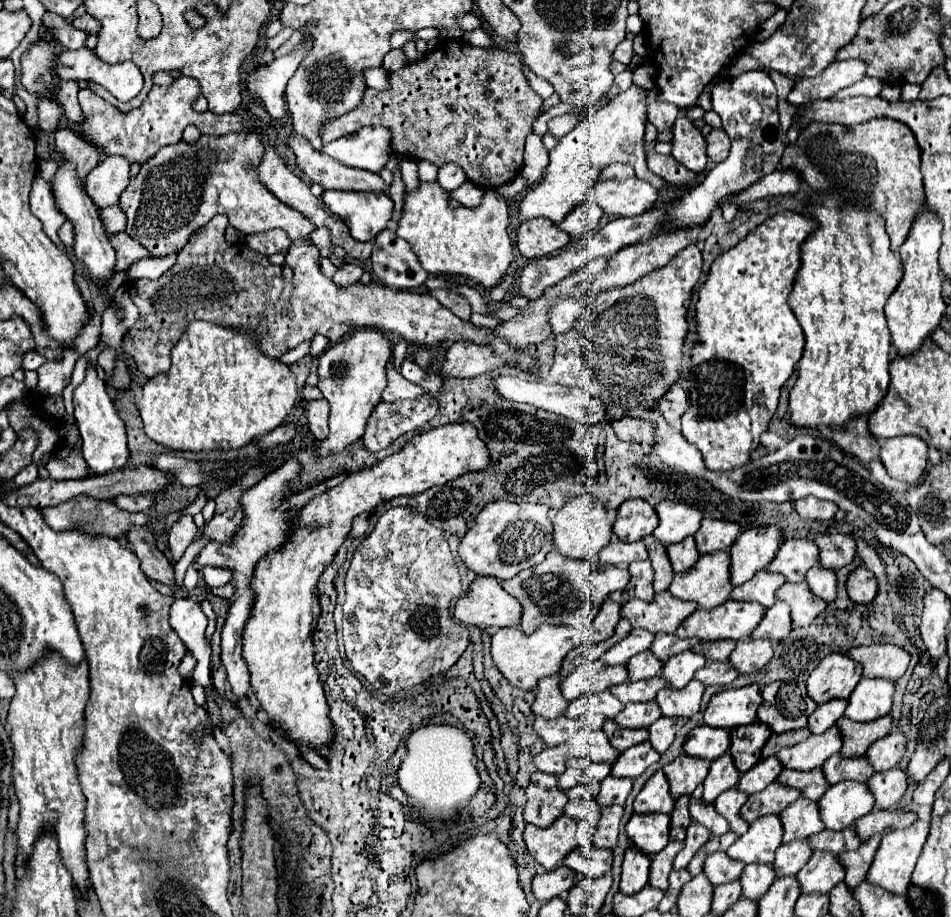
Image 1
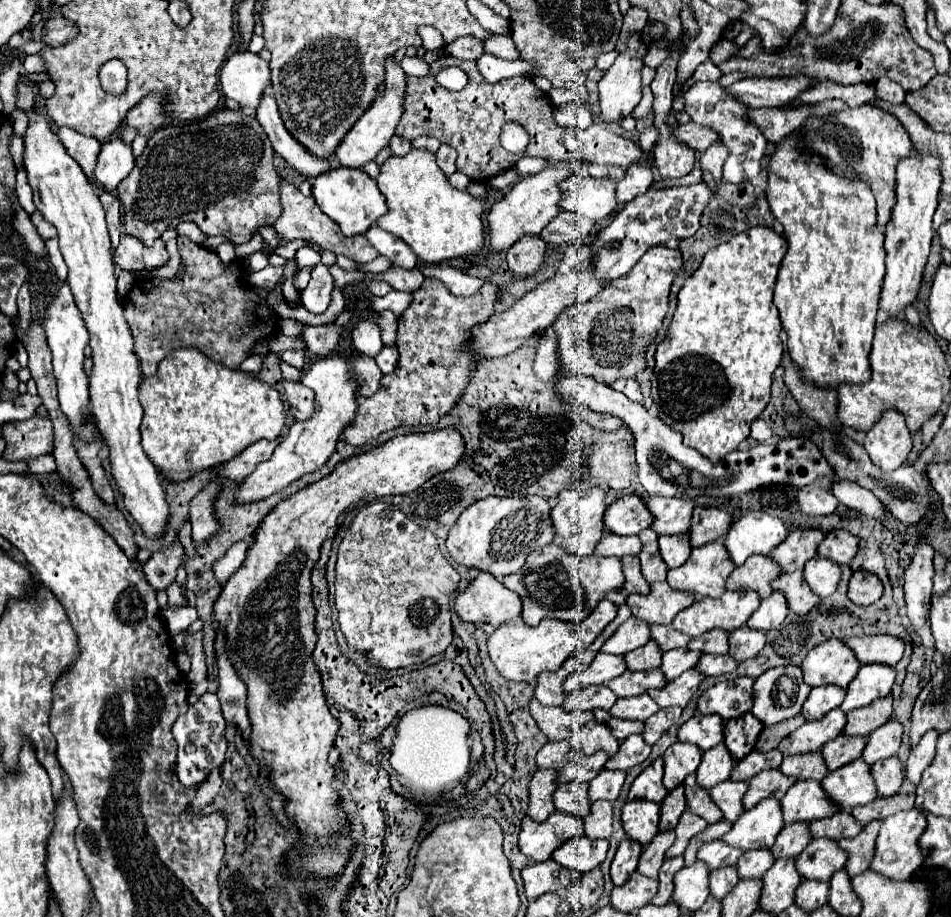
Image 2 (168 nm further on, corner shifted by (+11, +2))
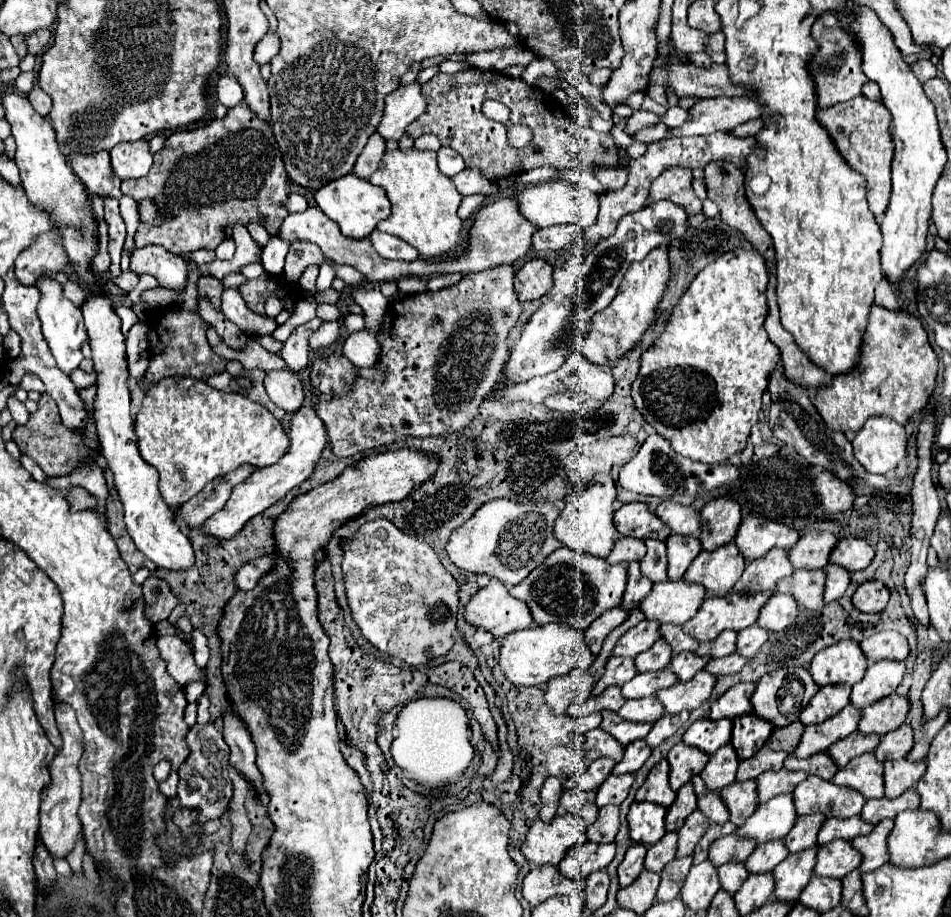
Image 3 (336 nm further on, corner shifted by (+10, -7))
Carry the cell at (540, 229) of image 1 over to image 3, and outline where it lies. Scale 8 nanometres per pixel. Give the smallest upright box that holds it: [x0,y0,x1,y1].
[516,258,552,302]

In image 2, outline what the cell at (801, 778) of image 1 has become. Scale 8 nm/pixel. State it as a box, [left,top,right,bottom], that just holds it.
[779,751,829,781]

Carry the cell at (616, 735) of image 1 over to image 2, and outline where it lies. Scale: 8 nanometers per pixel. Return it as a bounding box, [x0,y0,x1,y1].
[595,709,643,741]

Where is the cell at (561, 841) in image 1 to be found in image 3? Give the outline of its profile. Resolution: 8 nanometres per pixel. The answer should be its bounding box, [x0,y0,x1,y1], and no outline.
[522,814,586,866]

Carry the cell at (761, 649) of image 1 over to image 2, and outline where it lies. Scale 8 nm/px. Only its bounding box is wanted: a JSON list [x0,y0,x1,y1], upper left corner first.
[729,625,765,661]

